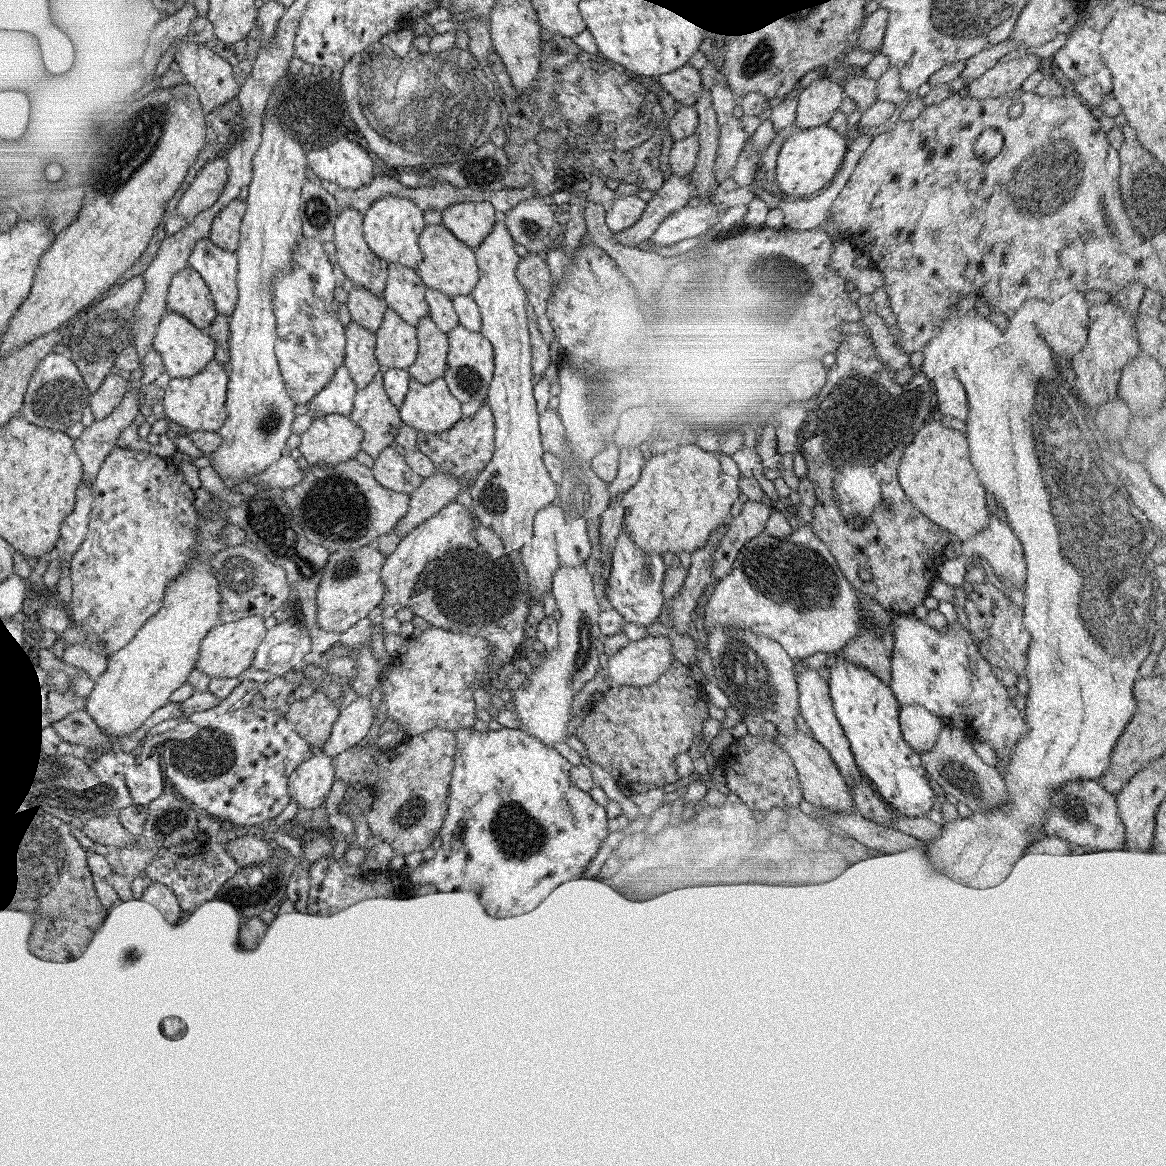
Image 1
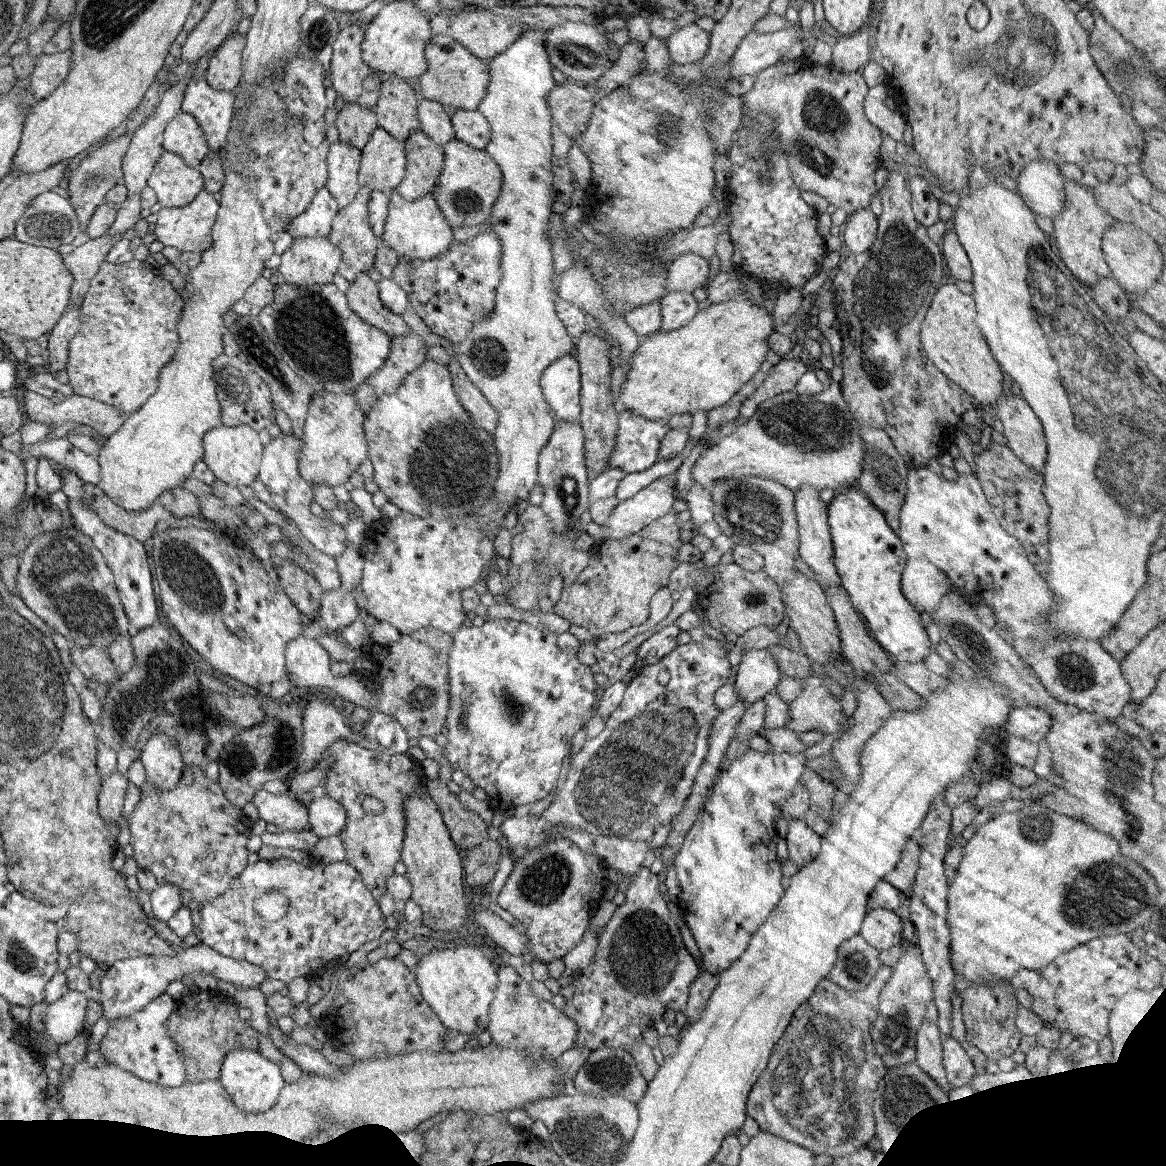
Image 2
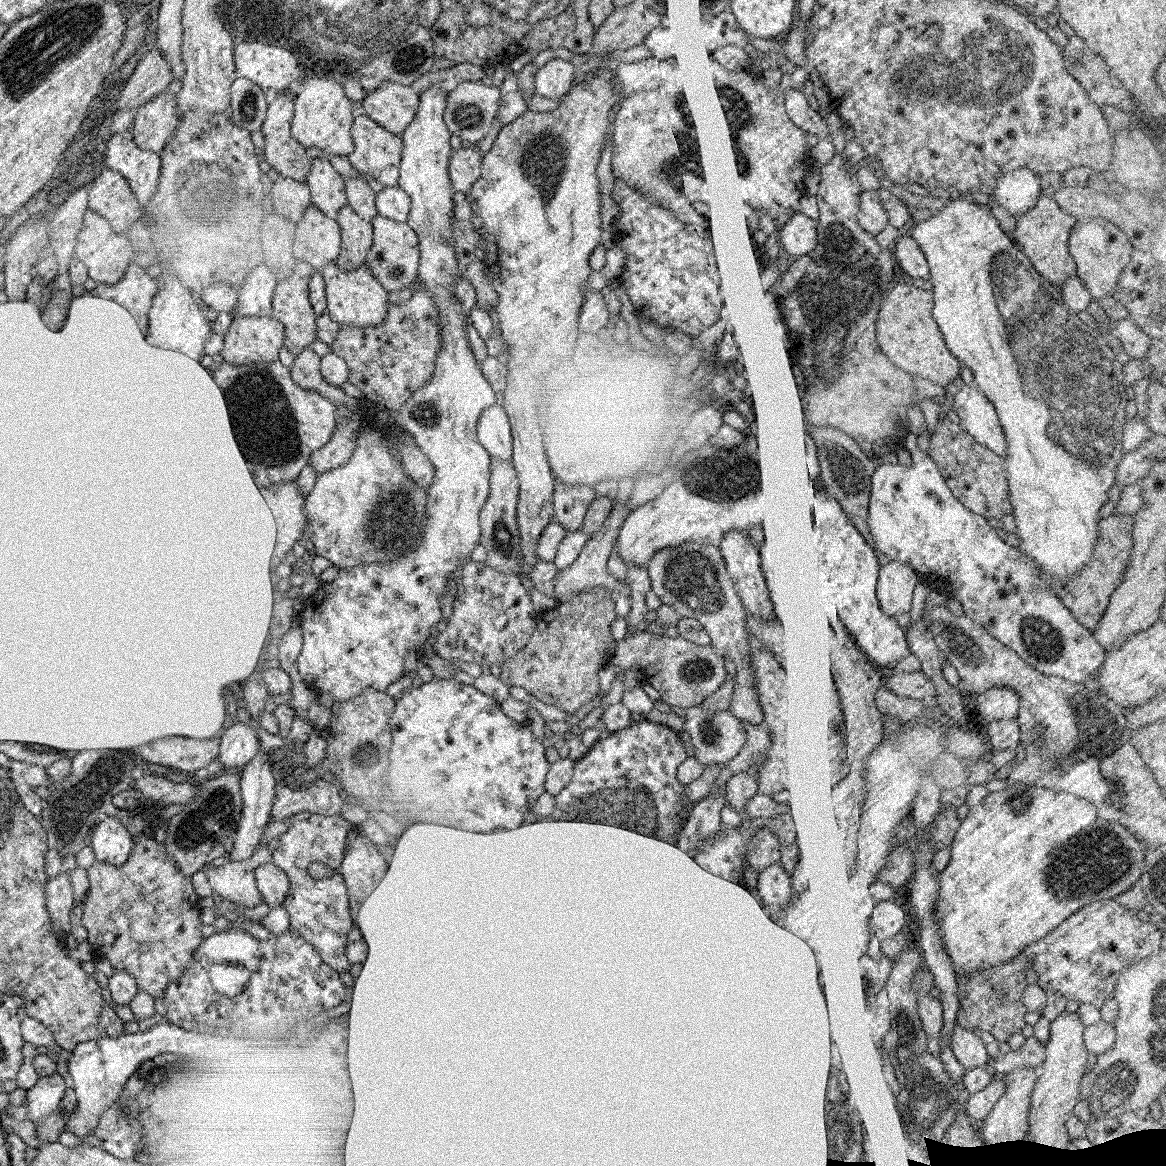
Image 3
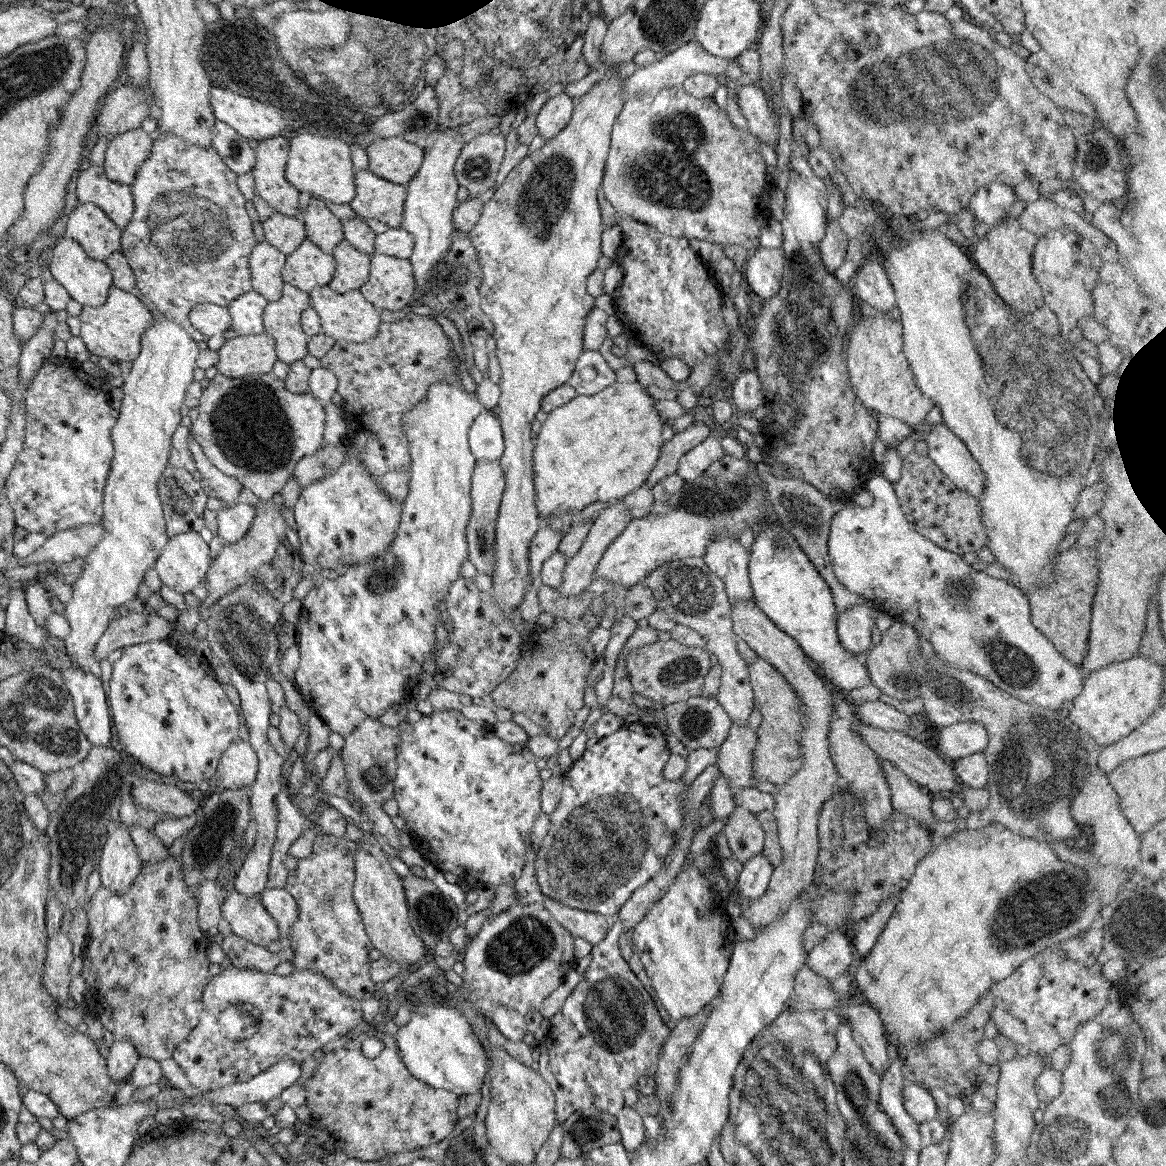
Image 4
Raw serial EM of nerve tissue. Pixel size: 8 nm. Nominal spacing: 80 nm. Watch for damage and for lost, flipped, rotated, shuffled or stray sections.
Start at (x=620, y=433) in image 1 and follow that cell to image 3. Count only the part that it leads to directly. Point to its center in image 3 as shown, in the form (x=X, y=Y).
(x=593, y=314)

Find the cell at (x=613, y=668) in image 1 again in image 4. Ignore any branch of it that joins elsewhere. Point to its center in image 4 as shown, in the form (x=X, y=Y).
(x=578, y=574)

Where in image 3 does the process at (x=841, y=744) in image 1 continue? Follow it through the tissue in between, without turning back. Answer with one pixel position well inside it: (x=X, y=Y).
(x=741, y=560)

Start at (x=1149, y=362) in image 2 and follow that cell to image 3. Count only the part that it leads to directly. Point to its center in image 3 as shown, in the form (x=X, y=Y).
(x=1135, y=340)

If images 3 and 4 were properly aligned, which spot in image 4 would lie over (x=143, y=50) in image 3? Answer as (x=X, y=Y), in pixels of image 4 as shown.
(x=107, y=91)

